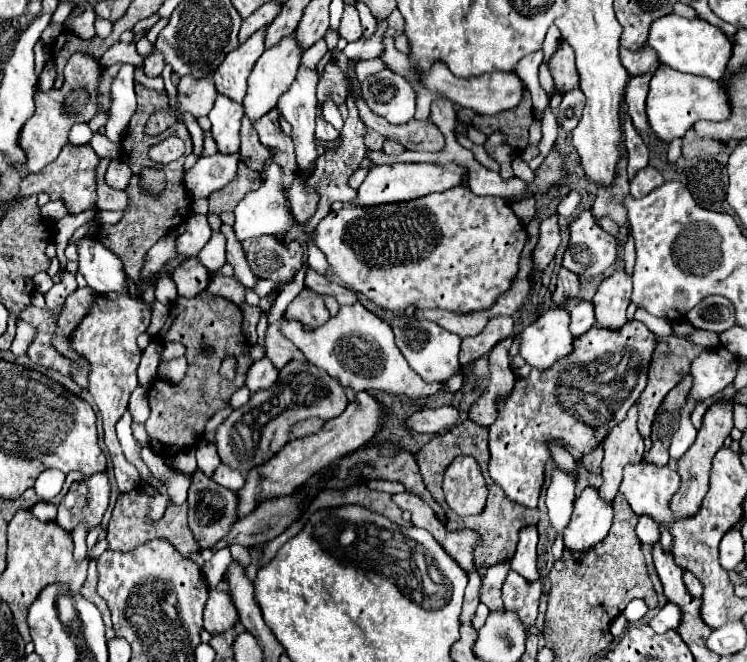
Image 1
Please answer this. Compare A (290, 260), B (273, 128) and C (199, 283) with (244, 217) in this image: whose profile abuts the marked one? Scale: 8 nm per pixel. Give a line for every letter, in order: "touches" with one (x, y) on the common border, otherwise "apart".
A: touches (258, 236)
B: touches (281, 186)
C: apart

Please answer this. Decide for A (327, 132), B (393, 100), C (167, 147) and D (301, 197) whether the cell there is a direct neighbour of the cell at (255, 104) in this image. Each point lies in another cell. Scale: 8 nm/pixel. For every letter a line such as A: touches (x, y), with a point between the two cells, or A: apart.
A: apart
B: apart
C: apart
D: apart

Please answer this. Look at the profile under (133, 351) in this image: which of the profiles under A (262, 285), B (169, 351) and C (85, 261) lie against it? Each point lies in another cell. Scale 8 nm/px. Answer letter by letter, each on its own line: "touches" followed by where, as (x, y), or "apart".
A: apart
B: apart
C: touches (112, 291)

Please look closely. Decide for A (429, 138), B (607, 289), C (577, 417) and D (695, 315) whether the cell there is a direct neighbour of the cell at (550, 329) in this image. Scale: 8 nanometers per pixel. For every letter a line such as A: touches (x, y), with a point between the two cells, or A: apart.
A: apart
B: apart
C: touches (556, 360)
D: apart

